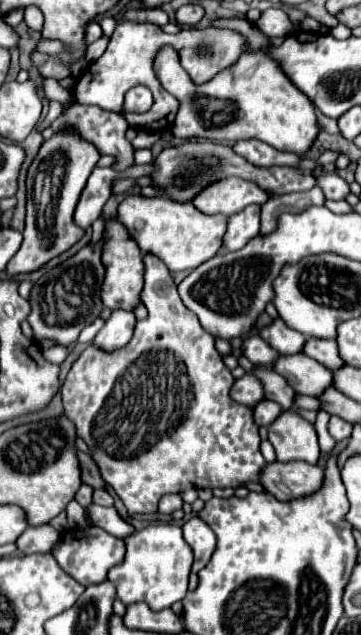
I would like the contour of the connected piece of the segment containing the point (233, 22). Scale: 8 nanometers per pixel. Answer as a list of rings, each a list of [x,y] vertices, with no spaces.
[[[216,19],[214,27],[234,27],[236,31],[242,31],[246,39],[250,39],[250,47],[254,47],[254,51],[250,51],[250,55],[242,55],[234,67],[220,71],[210,83],[164,85],[168,93],[180,101],[172,127],[174,137],[204,137],[212,141],[258,139],[274,149],[304,155],[320,133],[314,105],[290,83],[290,79],[282,75],[282,69],[260,51],[260,47],[268,45],[268,37],[246,19]]]

